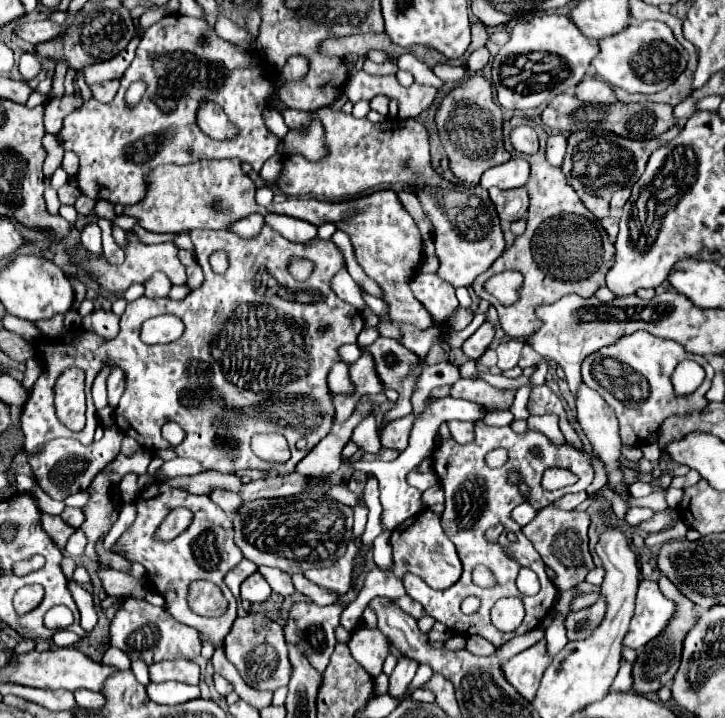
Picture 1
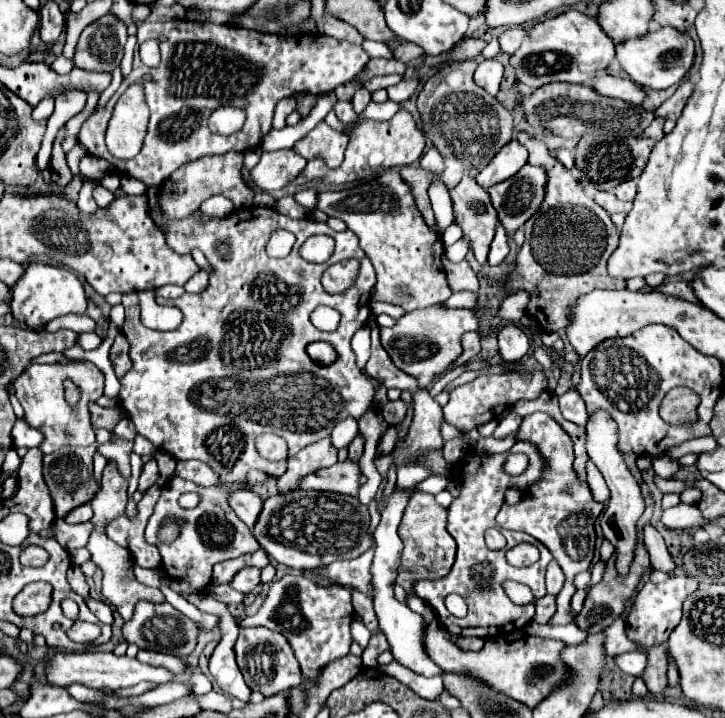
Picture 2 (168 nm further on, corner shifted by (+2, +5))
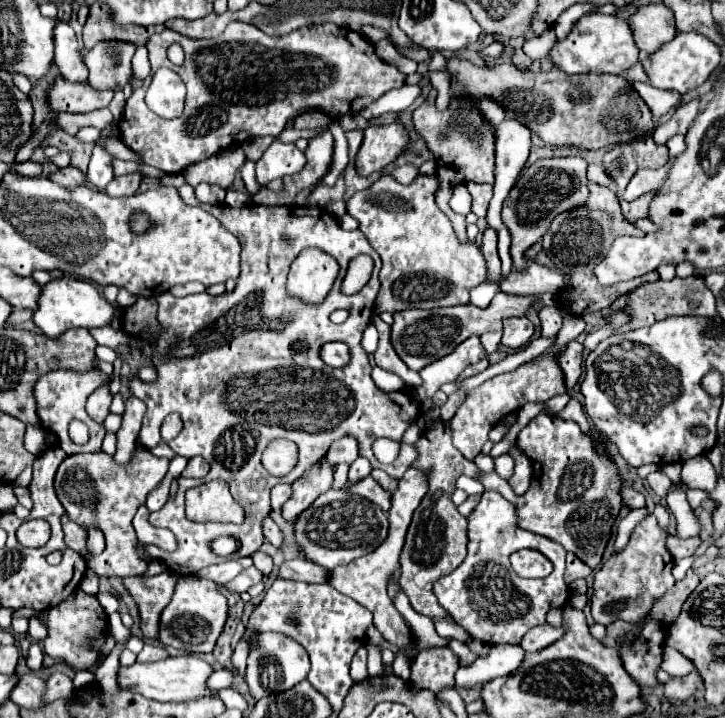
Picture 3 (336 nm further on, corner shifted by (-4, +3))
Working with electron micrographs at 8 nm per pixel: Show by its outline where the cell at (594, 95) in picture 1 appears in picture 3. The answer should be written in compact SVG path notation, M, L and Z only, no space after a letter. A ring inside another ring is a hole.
M632 82L632 88L640 94L640 98L646 102L646 106L650 108L650 112L652 112L652 116L656 120L662 114L666 114L668 110L672 110L674 106L678 106L678 102L680 102L678 92L674 92L674 90L658 90L650 82Z

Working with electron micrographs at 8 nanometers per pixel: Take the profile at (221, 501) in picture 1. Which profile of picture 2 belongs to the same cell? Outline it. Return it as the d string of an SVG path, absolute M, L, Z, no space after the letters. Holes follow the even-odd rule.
M242 490L232 496L232 508L248 528L254 528L254 524L258 522L258 514L262 512L262 500L254 492Z

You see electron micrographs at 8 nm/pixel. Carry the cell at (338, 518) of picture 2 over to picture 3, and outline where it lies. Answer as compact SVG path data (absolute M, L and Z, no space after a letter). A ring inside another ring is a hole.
M328 490L318 496L310 508L298 514L292 538L306 560L332 570L376 550L386 540L386 534L388 514L378 504L346 490Z

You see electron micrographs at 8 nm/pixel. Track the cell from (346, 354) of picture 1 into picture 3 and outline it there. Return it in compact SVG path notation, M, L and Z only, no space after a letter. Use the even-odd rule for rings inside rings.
M370 324L370 326L368 326L368 328L365 328L363 332L361 339L362 348L364 348L366 352L368 352L368 350L372 350L372 352L374 352L374 350L377 349L378 340L378 332L375 326L373 324Z

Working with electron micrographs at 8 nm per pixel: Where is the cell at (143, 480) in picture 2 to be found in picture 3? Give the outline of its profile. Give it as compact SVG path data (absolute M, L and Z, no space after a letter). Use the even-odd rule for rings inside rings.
M148 450L136 452L132 460L124 465L114 464L112 456L96 452L72 454L58 466L54 486L68 518L80 526L98 526L104 532L104 552L88 562L88 568L92 568L100 578L140 576L146 572L148 564L138 558L138 540L134 536L132 518L136 508L146 502L146 494L160 484L166 472L168 460L152 456Z

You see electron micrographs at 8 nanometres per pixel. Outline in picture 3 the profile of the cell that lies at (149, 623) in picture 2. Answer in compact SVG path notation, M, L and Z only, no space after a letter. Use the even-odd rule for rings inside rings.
M190 576L178 580L172 602L160 614L158 636L154 640L184 654L210 654L226 622L228 604L214 582L206 578L198 578L198 584L194 582L196 580Z

